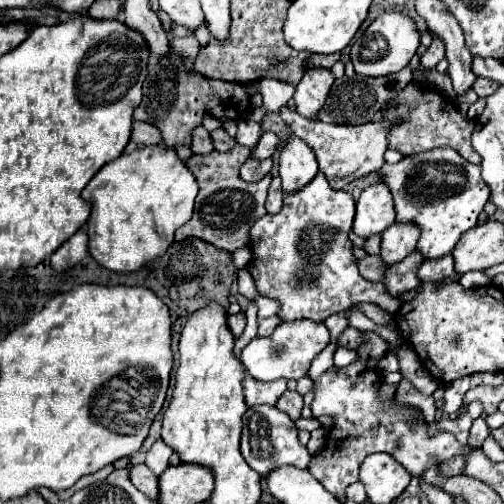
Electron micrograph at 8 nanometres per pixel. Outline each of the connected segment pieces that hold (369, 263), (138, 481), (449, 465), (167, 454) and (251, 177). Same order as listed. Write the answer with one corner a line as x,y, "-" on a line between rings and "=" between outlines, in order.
365,256
359,260
359,272
363,278
367,280
383,280
385,276
385,268
381,268
381,258
379,256
=
145,464
131,466
129,468
129,478
131,478
133,486
139,488
145,496
149,496
151,500
157,500
157,496
159,496
159,492
157,492
157,478
=
457,456
457,458
451,458
449,462
441,464
441,474
447,474
447,476
457,476
457,474
463,474
465,470
465,458
=
157,440
151,450
147,452
147,460
145,464
159,476
167,466
169,466
169,458
171,458
173,450
163,442
163,440
=
249,158
249,160
245,160
245,164
241,166
241,178
243,178
245,182
257,182
257,180
261,180
263,176
269,174
271,166
273,166
273,160
271,160
271,158
267,158
267,160

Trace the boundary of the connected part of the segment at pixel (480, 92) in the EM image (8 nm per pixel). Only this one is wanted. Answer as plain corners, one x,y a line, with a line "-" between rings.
477,78
477,82
473,84
473,90
475,90
475,92
477,92
477,96
481,96
481,98
491,96
497,88
499,88
499,86
497,86
497,82
491,82
489,78

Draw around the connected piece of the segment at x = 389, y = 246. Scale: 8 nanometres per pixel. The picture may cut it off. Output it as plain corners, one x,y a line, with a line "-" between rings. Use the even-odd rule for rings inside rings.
393,224
381,234
381,238
379,256
383,258
385,266
393,266
415,250
419,228
413,224

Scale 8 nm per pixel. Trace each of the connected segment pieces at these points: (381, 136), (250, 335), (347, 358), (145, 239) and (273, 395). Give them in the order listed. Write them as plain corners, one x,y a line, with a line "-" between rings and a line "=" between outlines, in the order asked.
281,106
279,114
281,114
283,122
293,130
293,134
303,138
315,150
319,170
327,176
331,188
335,188
335,190
341,190
345,184
349,184
373,170
377,172
385,164
383,154
387,150
387,134
389,134
393,122
381,120
381,122
367,122
367,124
359,124
359,126
337,126
337,124
305,120
287,106
=
253,302
247,304
245,316
247,316
247,326
245,326
243,334
239,338
235,338
235,356
239,356
241,350
257,336
257,312
255,312
255,304
=
341,346
341,348
337,348
333,360
335,360
335,366
337,368
343,368
343,366
349,366
349,364
357,362
359,360
359,354
355,350
349,350
349,348
343,348
=
145,146
141,150
135,150
131,154
121,154
117,160
105,164
95,178
83,188
81,198
85,198
91,204
91,216
87,222
87,232
81,228
75,232
49,260
55,272
65,272
79,264
87,256
87,246
89,254
99,262
101,266
107,266
111,272
137,272
145,264
153,262
173,242
173,234
179,226
183,226
191,214
193,214
193,202
197,196
197,180
195,176
187,170
187,166
177,158
173,148
165,146
=
245,374
243,378
243,392
245,392
245,402
247,406
257,406
257,404
275,404
277,398
287,390
287,380
273,380
273,382
257,382
255,378
249,378

